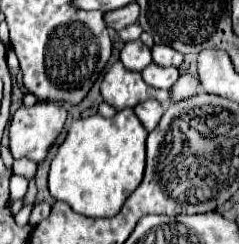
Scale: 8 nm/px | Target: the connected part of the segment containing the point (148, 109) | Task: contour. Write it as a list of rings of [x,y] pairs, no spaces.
[[[147,100],[147,102],[135,106],[135,114],[141,120],[141,124],[151,132],[163,116],[163,106],[157,100]]]

